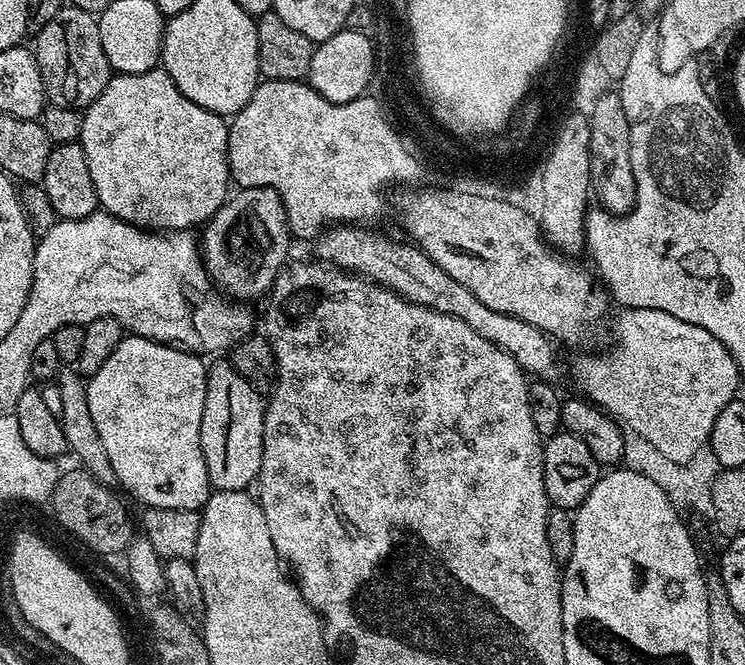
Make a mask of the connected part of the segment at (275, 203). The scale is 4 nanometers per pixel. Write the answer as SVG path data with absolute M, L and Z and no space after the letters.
M242 188L233 191L224 205L212 215L212 219L203 225L202 232L202 255L208 277L225 297L236 302L252 302L248 300L256 300L259 296L260 299L267 297L276 276L289 263L288 247L294 244L282 198L269 188Z

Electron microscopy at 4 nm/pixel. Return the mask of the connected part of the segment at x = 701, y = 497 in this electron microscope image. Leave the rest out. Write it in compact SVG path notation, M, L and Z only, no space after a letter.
M630 434L625 437L623 448L623 465L653 479L662 490L666 491L673 505L677 509L696 510L698 512L707 513L712 507L712 484L716 480L716 476L721 471L721 466L717 462L711 447L706 446L694 454L692 459L686 464L670 462L667 457L663 457L661 453L647 440L640 435Z

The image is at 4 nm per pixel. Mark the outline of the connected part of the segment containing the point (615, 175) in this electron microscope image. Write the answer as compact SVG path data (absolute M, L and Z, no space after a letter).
M619 91L604 92L588 117L590 126L590 178L591 195L601 209L613 216L624 216L636 201L634 166L630 166L630 126L626 122L626 110L622 106Z

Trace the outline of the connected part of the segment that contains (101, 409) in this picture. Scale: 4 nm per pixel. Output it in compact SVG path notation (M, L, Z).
M128 334L118 342L118 346L114 346L114 354L110 354L110 358L106 358L106 362L102 362L102 370L98 370L98 374L94 374L87 381L90 414L94 418L94 426L98 430L98 435L102 437L102 446L110 457L110 466L114 466L114 474L118 474L120 479L119 487L125 488L130 495L137 496L142 502L141 505L149 508L177 508L178 510L200 512L204 503L208 501L210 485L206 470L206 458L202 454L200 431L202 430L202 410L206 406L206 382L208 381L209 365L203 364L200 360L203 359L197 353L185 352L179 346L159 344L157 340L151 340L145 336Z

